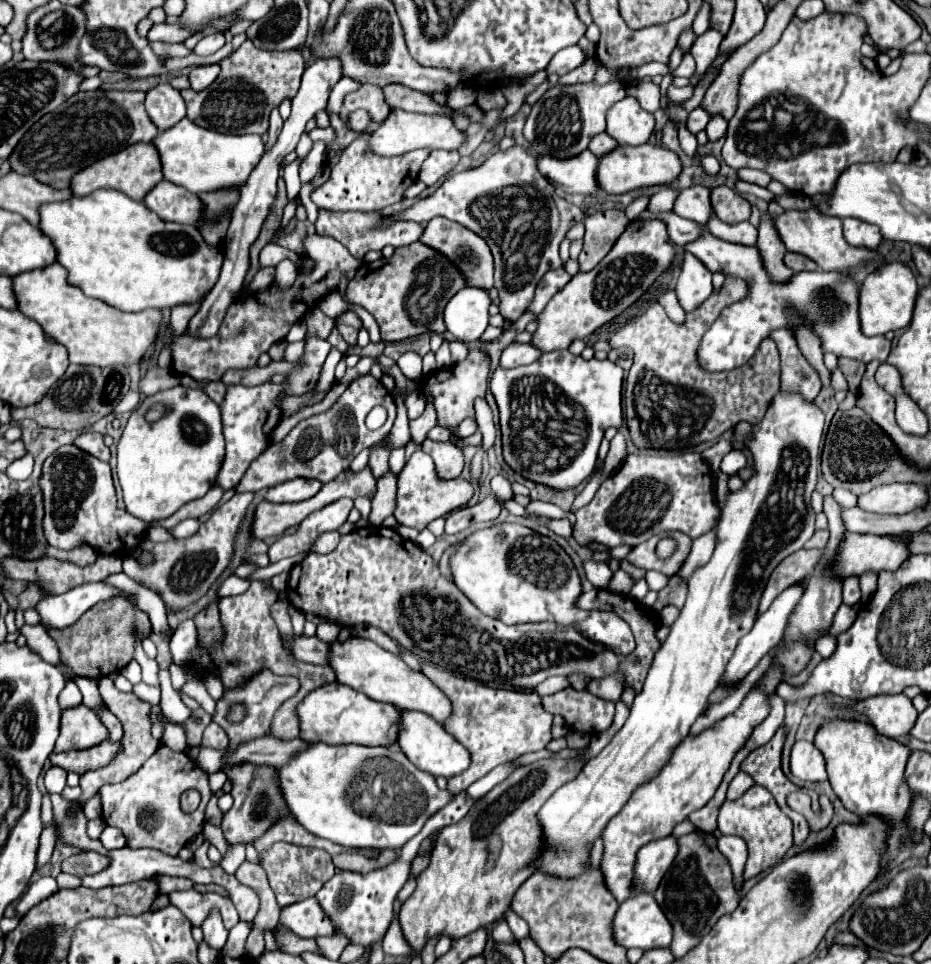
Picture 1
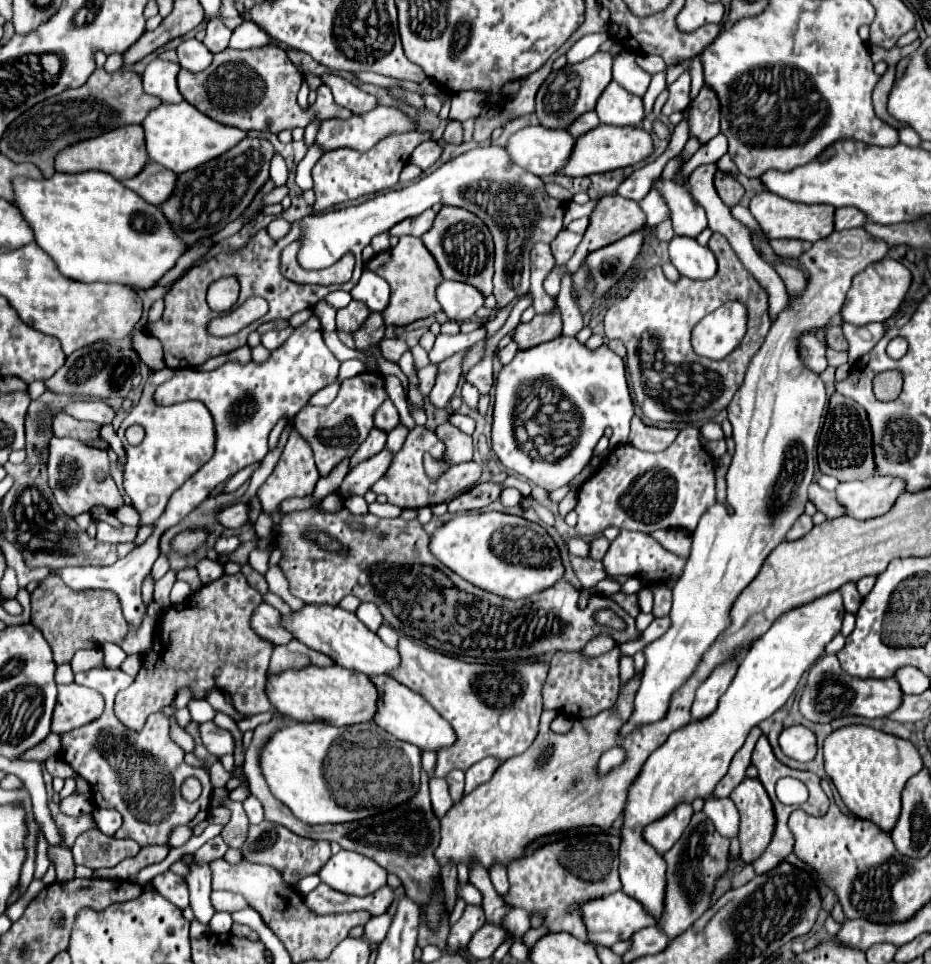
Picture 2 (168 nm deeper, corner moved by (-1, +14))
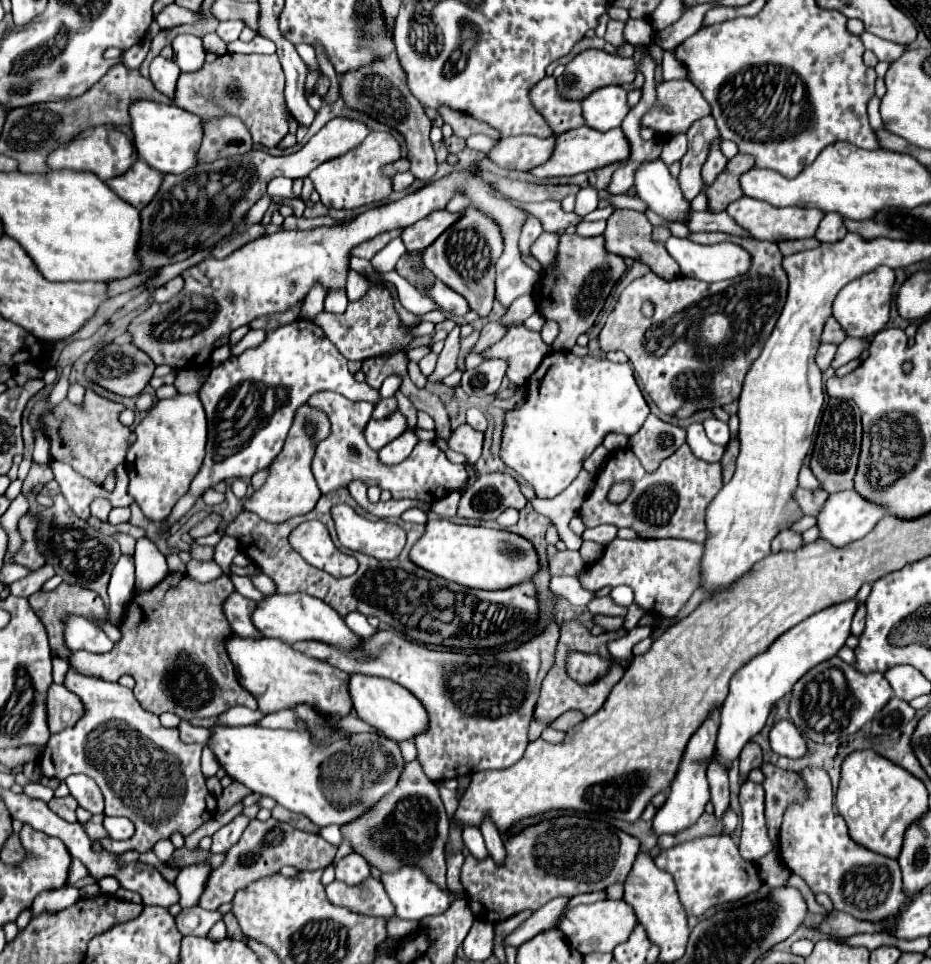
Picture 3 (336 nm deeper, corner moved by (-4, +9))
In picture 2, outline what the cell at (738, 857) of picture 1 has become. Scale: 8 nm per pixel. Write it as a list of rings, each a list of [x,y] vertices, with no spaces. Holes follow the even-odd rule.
[[[709,796],[705,800],[703,812],[711,818],[717,832],[725,838],[737,838],[739,836],[739,812],[735,804],[729,798],[713,798]]]

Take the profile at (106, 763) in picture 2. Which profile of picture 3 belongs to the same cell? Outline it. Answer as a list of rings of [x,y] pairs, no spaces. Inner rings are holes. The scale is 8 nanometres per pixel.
[[[70,665],[64,687],[82,699],[84,715],[76,725],[50,735],[38,765],[44,777],[56,777],[60,781],[68,775],[82,773],[92,777],[98,787],[112,783],[112,787],[102,789],[106,801],[104,815],[128,817],[136,825],[136,833],[122,843],[112,841],[110,837],[100,839],[100,845],[106,851],[144,853],[160,839],[170,839],[172,833],[188,837],[204,823],[204,813],[206,819],[212,819],[216,797],[210,795],[200,773],[202,745],[180,743],[176,729],[162,727],[156,715],[146,713],[138,705],[133,690],[118,683],[82,675]]]

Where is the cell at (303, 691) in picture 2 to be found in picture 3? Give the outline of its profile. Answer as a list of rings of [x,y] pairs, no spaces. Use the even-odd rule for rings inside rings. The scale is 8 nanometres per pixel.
[[[230,635],[224,639],[224,647],[236,669],[238,683],[254,695],[260,711],[274,713],[280,709],[292,709],[296,703],[312,703],[312,707],[330,717],[346,717],[350,713],[352,703],[346,689],[346,677],[336,667],[330,667],[320,659],[302,655],[282,639],[252,639]]]

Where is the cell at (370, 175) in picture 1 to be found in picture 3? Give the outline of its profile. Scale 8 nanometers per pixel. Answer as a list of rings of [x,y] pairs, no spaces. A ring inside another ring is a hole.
[[[374,131],[370,133],[358,147],[350,149],[348,153],[324,161],[318,165],[308,177],[312,179],[316,191],[320,193],[320,199],[326,207],[334,209],[356,209],[362,205],[378,203],[386,199],[392,193],[392,181],[380,173],[380,169],[388,163],[394,163],[400,159],[400,143],[386,131]]]

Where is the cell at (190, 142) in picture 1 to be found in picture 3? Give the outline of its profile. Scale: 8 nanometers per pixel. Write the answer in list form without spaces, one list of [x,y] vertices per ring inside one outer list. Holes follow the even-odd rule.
[[[136,101],[128,111],[138,159],[160,173],[180,173],[196,165],[196,151],[200,149],[200,117],[176,105],[154,101]]]

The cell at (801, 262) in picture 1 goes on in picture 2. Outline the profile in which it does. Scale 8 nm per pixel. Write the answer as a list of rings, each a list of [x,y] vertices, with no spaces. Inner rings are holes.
[[[771,240],[769,244],[771,244],[773,252],[779,256],[799,258],[805,252],[805,244],[801,240]]]

